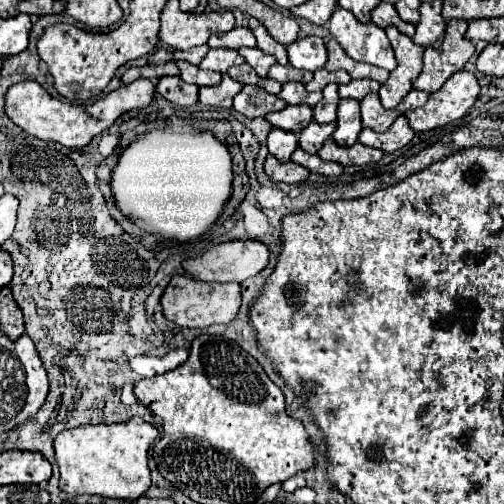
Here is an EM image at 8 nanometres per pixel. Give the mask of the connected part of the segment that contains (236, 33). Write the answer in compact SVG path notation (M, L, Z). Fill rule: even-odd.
M233 28L225 34L213 34L208 40L211 48L235 48L239 50L241 46L255 46L255 36L251 34L249 28Z

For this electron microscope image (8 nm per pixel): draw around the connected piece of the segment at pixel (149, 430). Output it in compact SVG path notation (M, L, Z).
M139 416L119 424L87 424L61 432L55 438L55 460L61 470L59 488L67 494L137 500L151 486L147 452L157 438L159 430Z

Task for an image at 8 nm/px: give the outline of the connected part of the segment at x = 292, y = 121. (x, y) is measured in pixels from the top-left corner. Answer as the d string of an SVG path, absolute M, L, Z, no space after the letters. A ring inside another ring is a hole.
M295 104L295 106L287 106L281 112L271 112L265 118L275 128L299 134L303 128L307 128L307 124L313 122L313 108L311 106L303 106L303 104Z

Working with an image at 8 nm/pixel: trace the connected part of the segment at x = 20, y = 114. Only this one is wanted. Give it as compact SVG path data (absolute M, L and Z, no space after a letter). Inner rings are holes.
M27 80L27 82L15 84L7 90L5 112L13 120L13 124L23 128L31 136L37 136L37 138L49 140L49 142L59 142L59 144L71 146L71 148L83 148L97 134L107 130L121 114L135 110L135 108L147 108L149 102L153 100L153 92L155 92L155 84L151 80L139 80L129 86L121 84L117 90L109 92L107 96L103 96L101 100L97 100L89 106L75 106L75 104L53 98L39 82Z

